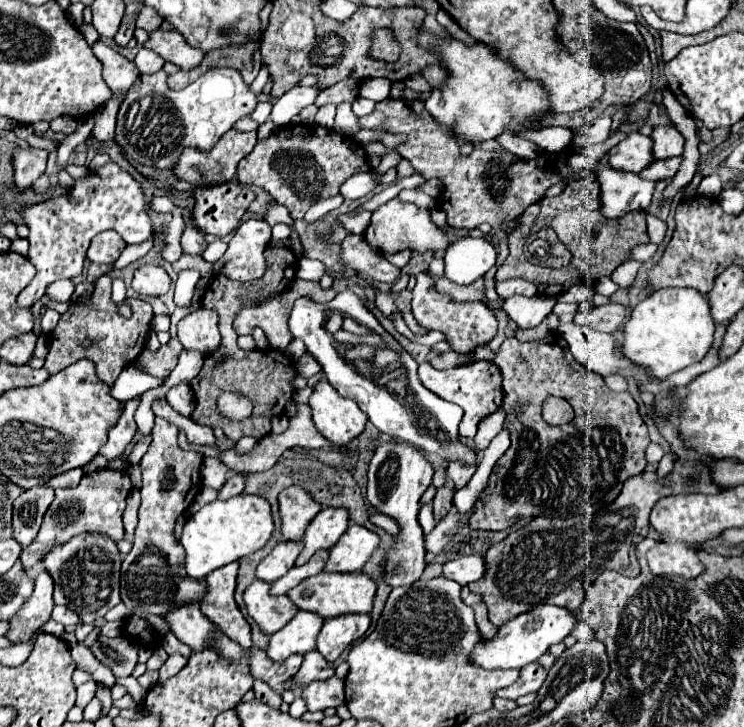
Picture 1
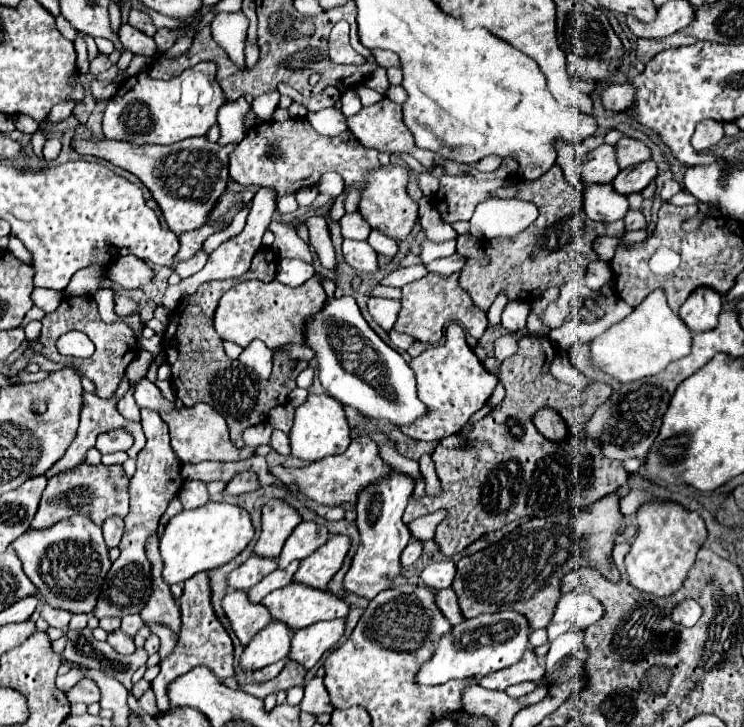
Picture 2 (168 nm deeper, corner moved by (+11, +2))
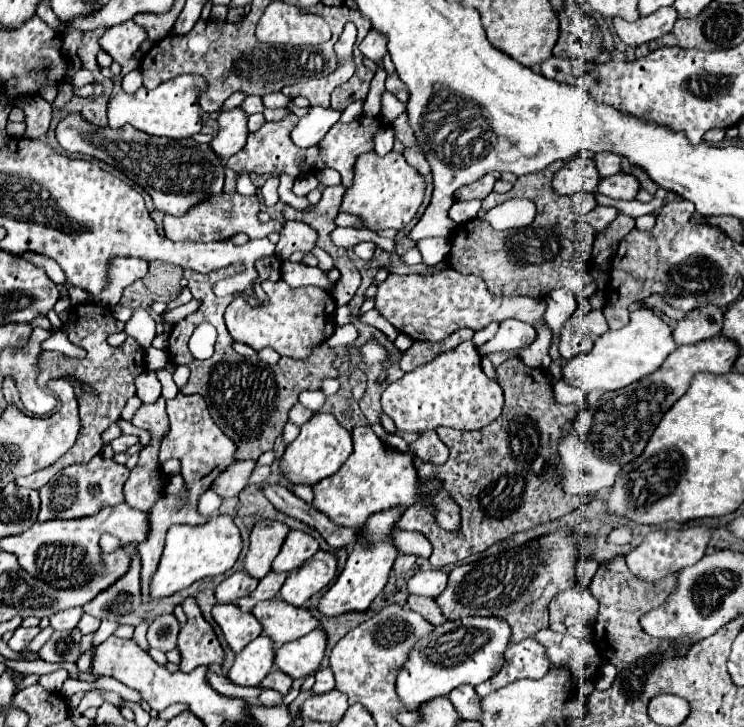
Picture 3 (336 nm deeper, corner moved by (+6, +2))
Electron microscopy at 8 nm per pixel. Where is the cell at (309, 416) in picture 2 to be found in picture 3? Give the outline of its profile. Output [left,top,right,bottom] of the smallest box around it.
[281,413,353,485]

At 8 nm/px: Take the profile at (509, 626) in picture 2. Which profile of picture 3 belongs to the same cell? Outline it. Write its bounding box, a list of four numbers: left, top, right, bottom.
[397,617,511,711]

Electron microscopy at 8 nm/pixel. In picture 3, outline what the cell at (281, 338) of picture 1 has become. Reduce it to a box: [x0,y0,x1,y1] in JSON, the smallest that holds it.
[225,279,335,359]

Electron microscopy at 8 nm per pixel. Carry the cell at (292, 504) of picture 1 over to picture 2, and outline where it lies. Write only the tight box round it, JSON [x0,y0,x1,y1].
[254,501,300,557]

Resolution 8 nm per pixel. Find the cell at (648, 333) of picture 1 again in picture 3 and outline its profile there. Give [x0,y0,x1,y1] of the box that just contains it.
[563,309,679,393]

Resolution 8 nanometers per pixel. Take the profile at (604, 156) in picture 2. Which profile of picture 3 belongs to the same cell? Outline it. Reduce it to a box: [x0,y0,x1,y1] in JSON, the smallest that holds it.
[553,155,601,195]

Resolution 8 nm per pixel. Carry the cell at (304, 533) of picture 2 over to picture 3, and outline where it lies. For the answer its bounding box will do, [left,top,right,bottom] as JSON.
[271,531,319,573]

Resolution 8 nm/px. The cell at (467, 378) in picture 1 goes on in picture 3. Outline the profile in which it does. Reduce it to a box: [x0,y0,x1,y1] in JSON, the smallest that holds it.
[381,341,503,433]

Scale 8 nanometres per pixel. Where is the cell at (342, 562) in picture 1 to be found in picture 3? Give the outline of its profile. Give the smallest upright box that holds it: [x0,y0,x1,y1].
[279,551,337,605]

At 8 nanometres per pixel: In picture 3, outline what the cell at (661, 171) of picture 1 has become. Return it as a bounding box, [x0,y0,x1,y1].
[597,173,641,201]

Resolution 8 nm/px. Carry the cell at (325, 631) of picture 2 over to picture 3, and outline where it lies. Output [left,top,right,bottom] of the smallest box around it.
[275,627,327,679]

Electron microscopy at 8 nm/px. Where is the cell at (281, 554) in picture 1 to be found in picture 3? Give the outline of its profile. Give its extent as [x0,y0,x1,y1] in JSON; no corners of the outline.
[215,571,259,603]

